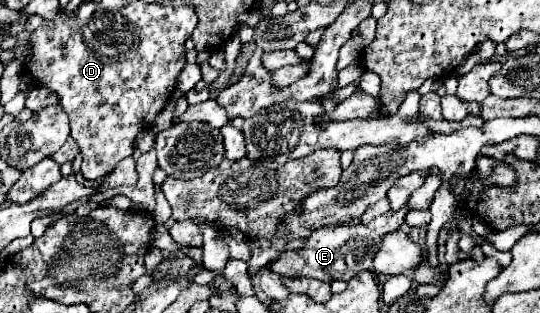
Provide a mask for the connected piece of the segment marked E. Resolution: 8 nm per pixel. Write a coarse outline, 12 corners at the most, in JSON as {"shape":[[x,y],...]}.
{"shape":[[407,206],[363,226],[327,226],[267,268],[285,278],[345,280],[371,270],[381,236]]}

